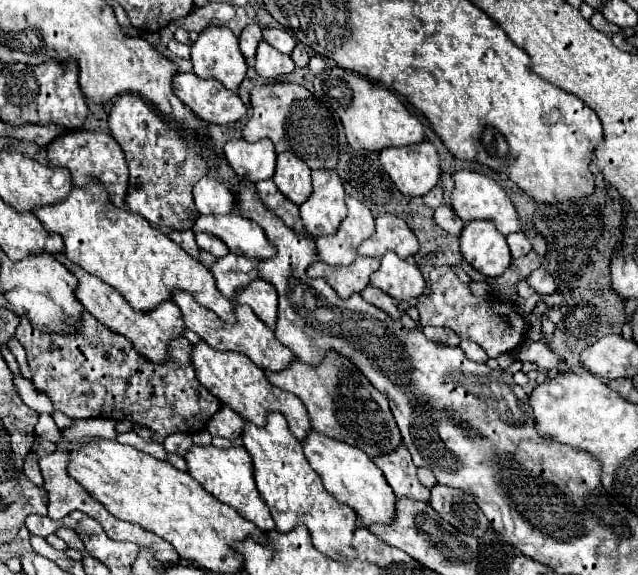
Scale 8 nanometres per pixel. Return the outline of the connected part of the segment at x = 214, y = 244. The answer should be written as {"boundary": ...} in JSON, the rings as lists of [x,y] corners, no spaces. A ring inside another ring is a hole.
{"boundary":[[[198,233],[198,235],[196,235],[196,243],[198,243],[198,247],[200,247],[200,249],[204,249],[204,251],[212,253],[212,255],[214,255],[214,257],[218,257],[218,259],[230,253],[230,251],[228,251],[228,247],[226,247],[218,237],[208,235],[208,233]]]}

